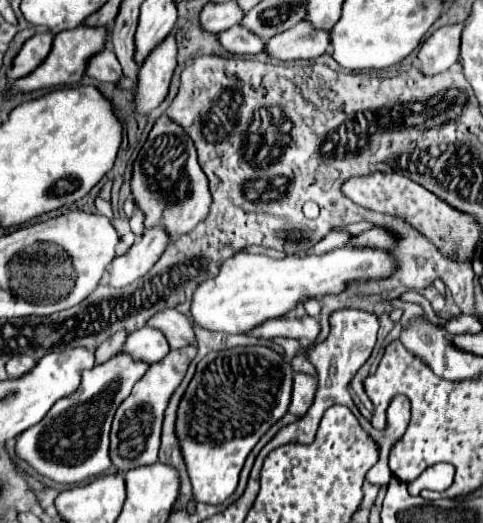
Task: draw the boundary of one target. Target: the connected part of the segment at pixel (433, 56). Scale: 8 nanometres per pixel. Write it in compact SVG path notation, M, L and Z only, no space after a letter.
M462 24L438 28L430 38L424 40L418 52L420 72L434 76L448 70L454 62L458 62L458 48L460 48L460 32Z

